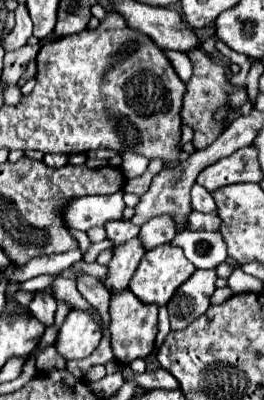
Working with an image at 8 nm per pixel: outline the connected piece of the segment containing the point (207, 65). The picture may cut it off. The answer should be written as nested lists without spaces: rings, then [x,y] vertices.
[[[193,50],[189,52],[189,58],[193,62],[193,76],[191,80],[187,82],[187,92],[185,92],[185,98],[183,98],[183,108],[181,108],[181,118],[183,118],[183,124],[191,126],[193,128],[193,146],[195,150],[201,150],[205,146],[209,146],[209,142],[217,140],[217,136],[221,134],[221,130],[225,128],[223,126],[223,120],[215,120],[213,114],[221,108],[221,106],[227,106],[227,112],[229,110],[235,110],[239,106],[243,106],[247,102],[247,90],[245,88],[237,88],[233,86],[227,76],[225,76],[225,70],[223,66],[215,64],[203,50]]]

